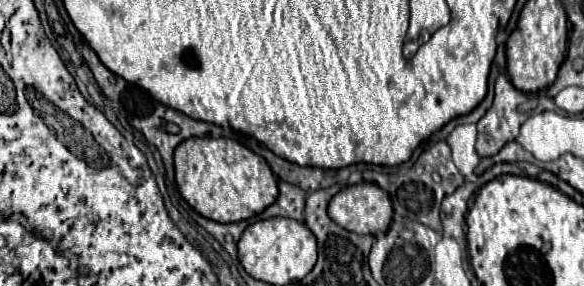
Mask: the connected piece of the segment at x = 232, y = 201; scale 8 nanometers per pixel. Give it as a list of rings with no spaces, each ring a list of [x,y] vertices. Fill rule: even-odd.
[[[191,137],[175,149],[175,181],[183,199],[203,217],[237,223],[261,215],[279,197],[277,177],[267,161],[233,139]]]

